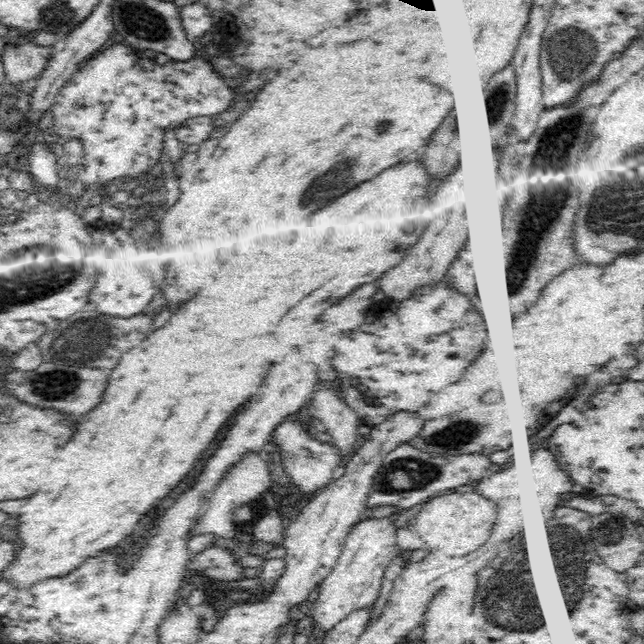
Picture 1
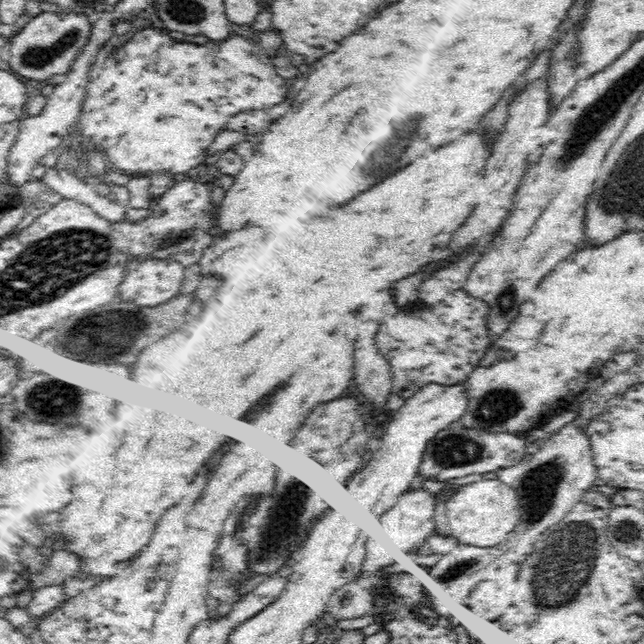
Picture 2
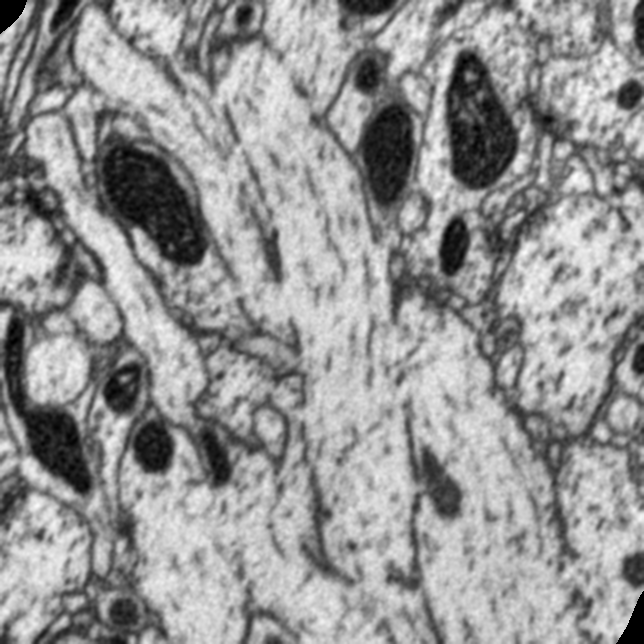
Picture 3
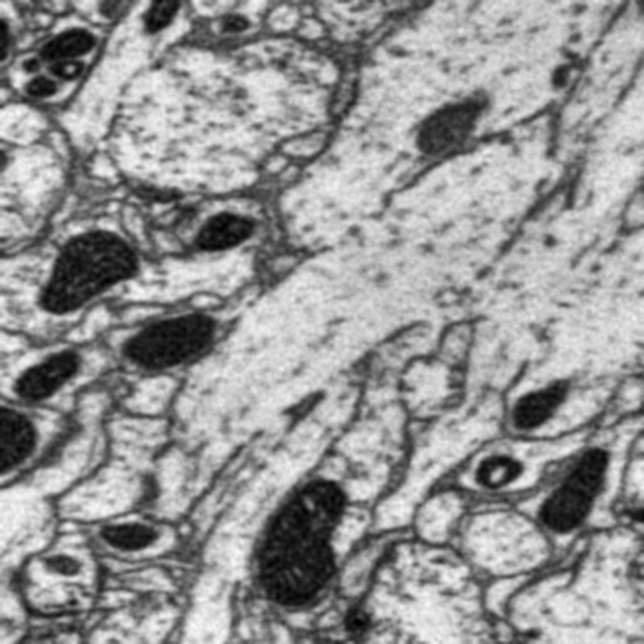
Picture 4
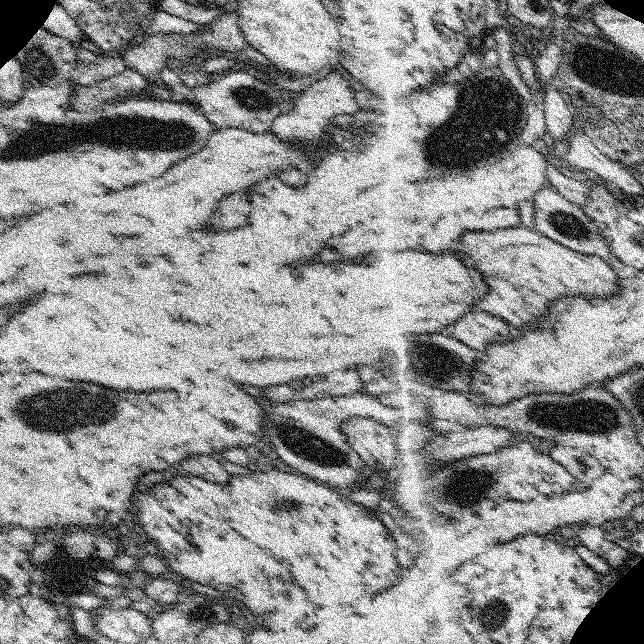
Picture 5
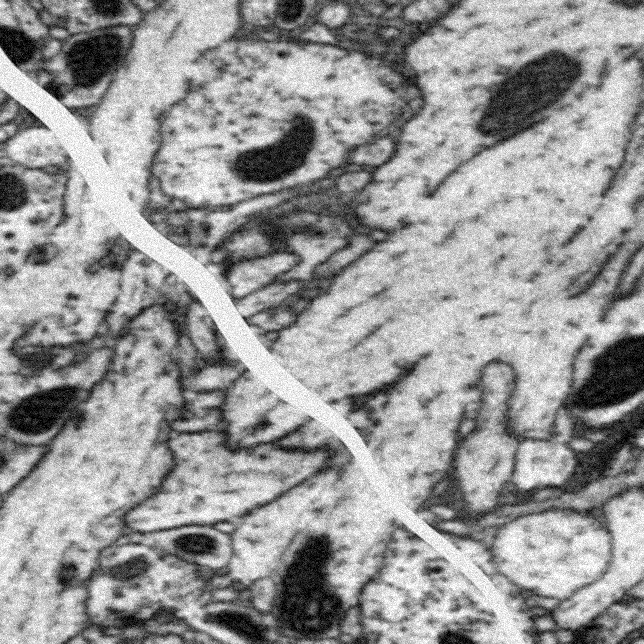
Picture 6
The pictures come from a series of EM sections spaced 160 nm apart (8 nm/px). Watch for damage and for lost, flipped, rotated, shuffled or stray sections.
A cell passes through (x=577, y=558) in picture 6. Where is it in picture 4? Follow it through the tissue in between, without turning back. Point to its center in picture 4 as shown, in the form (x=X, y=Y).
(x=502, y=542)

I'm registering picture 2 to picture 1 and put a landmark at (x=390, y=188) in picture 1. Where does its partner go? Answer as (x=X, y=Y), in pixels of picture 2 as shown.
(x=416, y=177)

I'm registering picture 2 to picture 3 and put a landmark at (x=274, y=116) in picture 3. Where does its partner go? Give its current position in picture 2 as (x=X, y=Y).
(x=159, y=466)

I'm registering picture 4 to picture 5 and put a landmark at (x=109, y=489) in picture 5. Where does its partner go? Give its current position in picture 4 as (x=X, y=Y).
(x=409, y=72)

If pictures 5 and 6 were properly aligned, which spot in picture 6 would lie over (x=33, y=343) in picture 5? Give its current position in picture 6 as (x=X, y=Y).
(x=559, y=139)

